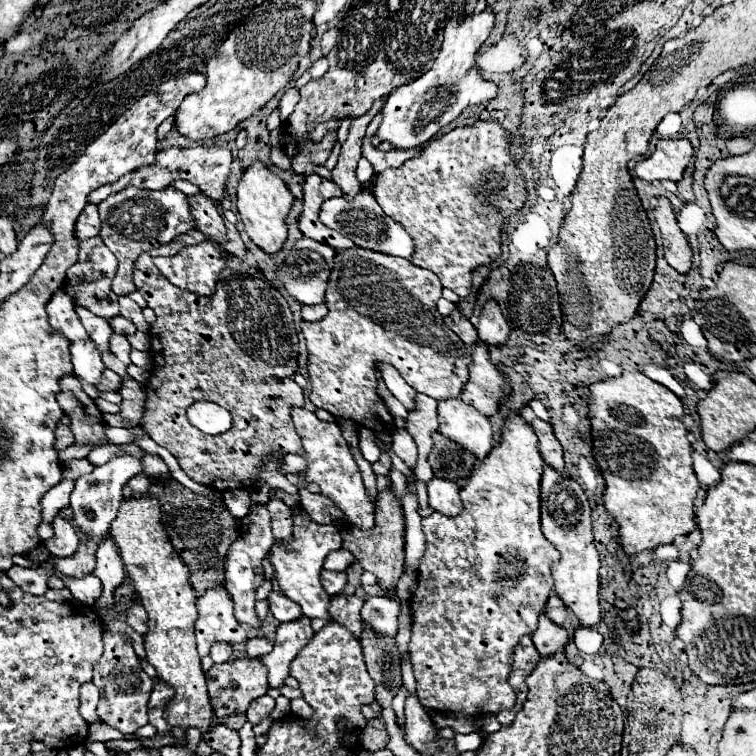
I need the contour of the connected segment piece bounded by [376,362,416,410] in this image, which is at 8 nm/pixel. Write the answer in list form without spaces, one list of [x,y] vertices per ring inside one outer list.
[[[376,362],[376,366],[378,366],[378,370],[382,372],[382,378],[384,378],[388,390],[390,390],[408,410],[412,410],[414,404],[416,404],[416,402],[414,402],[414,398],[416,398],[414,388],[408,386],[406,380],[402,380],[402,376],[398,374],[398,370],[396,370],[394,366],[384,364],[384,362]]]

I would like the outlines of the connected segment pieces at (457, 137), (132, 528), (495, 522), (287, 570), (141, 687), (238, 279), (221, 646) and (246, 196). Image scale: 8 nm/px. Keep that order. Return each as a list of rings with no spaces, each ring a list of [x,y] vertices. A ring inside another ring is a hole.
[[[480,120],[474,126],[454,128],[452,132],[434,138],[420,156],[406,160],[400,168],[388,168],[378,176],[376,202],[392,220],[402,224],[414,240],[412,264],[434,272],[444,288],[466,298],[472,288],[472,272],[478,266],[500,258],[500,228],[502,224],[526,206],[526,178],[510,154],[506,130],[492,120]]]
[[[148,492],[124,498],[124,504],[120,504],[120,512],[110,526],[110,536],[120,550],[124,570],[138,594],[138,600],[148,612],[148,632],[144,636],[148,662],[156,668],[158,680],[176,690],[176,696],[166,706],[164,718],[172,726],[180,726],[184,730],[196,726],[206,732],[212,728],[212,706],[194,638],[194,622],[198,616],[196,592],[190,584],[188,566],[172,548],[172,542],[160,524],[160,502],[146,494]]]
[[[510,412],[502,428],[502,442],[482,460],[460,490],[464,510],[452,518],[440,512],[422,518],[426,548],[418,566],[418,588],[410,598],[410,658],[418,684],[416,692],[424,708],[484,716],[512,708],[516,702],[516,694],[508,684],[514,646],[522,636],[536,630],[538,616],[544,612],[546,600],[554,588],[550,568],[560,560],[558,550],[552,548],[540,530],[542,468],[544,460],[538,452],[538,438],[532,426],[526,424],[518,412]],[[512,564],[520,564],[520,570],[516,576],[508,578],[506,574],[510,574]]]
[[[302,508],[294,512],[294,528],[292,528],[292,540],[288,544],[274,542],[272,548],[268,550],[268,560],[276,570],[276,582],[282,590],[284,596],[294,600],[300,608],[302,614],[308,618],[322,618],[322,620],[332,620],[328,614],[328,602],[330,596],[324,592],[320,584],[320,570],[324,564],[324,558],[332,550],[340,550],[342,546],[342,536],[336,526],[332,524],[316,524]]]
[[[104,632],[104,654],[94,666],[92,682],[100,688],[98,716],[102,722],[118,728],[122,734],[134,734],[140,726],[148,724],[148,696],[152,694],[154,680],[142,670],[140,660],[134,654],[132,640],[126,634]]]
[[[194,228],[186,234],[180,234],[166,246],[140,254],[136,260],[136,290],[146,298],[148,308],[152,308],[156,314],[156,322],[150,326],[150,354],[154,358],[154,372],[146,382],[146,410],[140,426],[158,446],[176,456],[180,468],[194,482],[210,486],[218,492],[236,488],[252,490],[258,484],[262,458],[270,450],[276,448],[280,454],[292,452],[304,456],[300,438],[290,418],[290,408],[304,406],[302,388],[292,378],[292,374],[296,374],[298,370],[298,336],[294,330],[292,312],[284,296],[266,280],[266,276],[258,268],[248,266],[238,256],[226,252],[228,262],[220,272],[220,280],[212,296],[196,296],[192,292],[176,288],[172,282],[168,282],[168,278],[160,274],[160,270],[152,262],[154,256],[174,256],[186,244],[198,244],[204,240],[206,236]],[[198,400],[210,400],[228,408],[234,418],[232,428],[220,436],[208,436],[194,428],[186,418],[186,408]]]
[[[216,642],[212,646],[212,652],[210,652],[214,664],[222,664],[222,662],[228,662],[230,656],[232,656],[232,646],[230,644],[224,644],[224,642]]]
[[[254,162],[242,176],[238,184],[238,214],[244,222],[244,230],[250,236],[250,240],[264,250],[266,254],[278,254],[288,238],[288,228],[286,228],[286,216],[290,212],[294,198],[288,192],[286,184],[274,176],[262,162]]]

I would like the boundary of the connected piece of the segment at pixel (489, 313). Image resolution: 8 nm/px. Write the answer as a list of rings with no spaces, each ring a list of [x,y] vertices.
[[[490,300],[486,304],[486,308],[482,310],[479,316],[479,323],[476,325],[478,336],[482,342],[486,342],[488,346],[502,346],[508,340],[508,322],[504,320],[500,306]]]

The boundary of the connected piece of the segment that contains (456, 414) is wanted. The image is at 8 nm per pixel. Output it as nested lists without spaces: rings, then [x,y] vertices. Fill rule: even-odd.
[[[450,398],[438,402],[438,418],[440,434],[476,454],[478,460],[492,450],[492,428],[488,418],[470,404],[464,404],[464,400]]]

